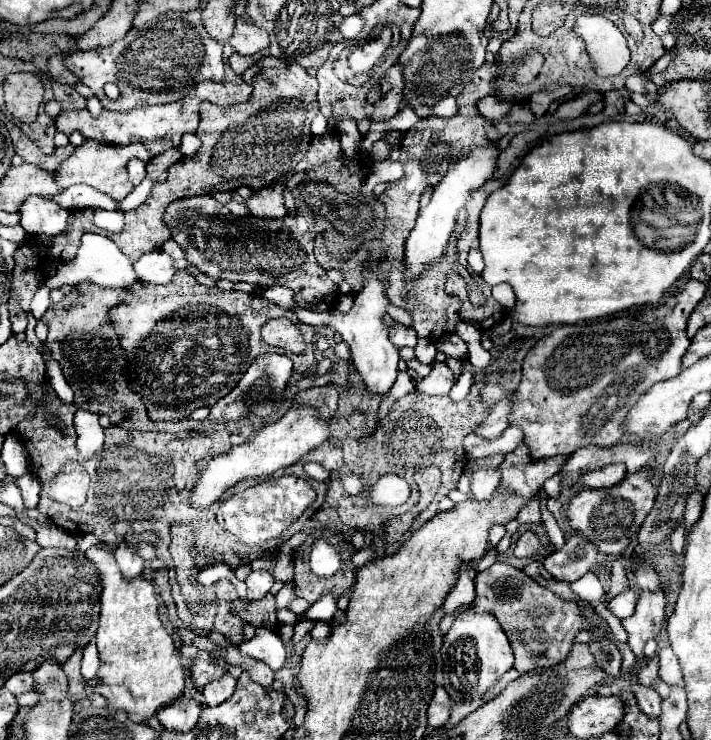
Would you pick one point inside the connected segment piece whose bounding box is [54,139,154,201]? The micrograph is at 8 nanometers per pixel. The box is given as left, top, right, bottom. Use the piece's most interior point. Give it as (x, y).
(101, 166)

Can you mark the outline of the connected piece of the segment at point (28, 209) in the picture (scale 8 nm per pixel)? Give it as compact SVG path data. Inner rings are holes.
M28 197L20 207L20 225L30 235L62 235L68 229L70 211L44 197Z

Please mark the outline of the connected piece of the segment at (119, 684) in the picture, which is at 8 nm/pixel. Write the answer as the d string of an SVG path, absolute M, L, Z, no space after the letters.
M92 547L86 553L86 559L98 569L98 581L102 585L100 591L100 625L96 631L96 645L100 653L100 669L98 675L102 679L100 685L96 685L96 693L108 699L108 709L124 709L130 713L132 721L144 723L148 717L152 717L162 705L172 703L176 697L182 695L184 691L184 667L182 667L182 657L180 649L176 647L174 639L168 635L164 629L160 617L158 617L158 601L156 601L156 591L152 581L148 581L144 575L138 575L130 581L122 577L118 571L114 553L102 547Z

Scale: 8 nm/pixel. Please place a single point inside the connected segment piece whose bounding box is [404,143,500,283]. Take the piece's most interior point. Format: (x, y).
(427, 243)

